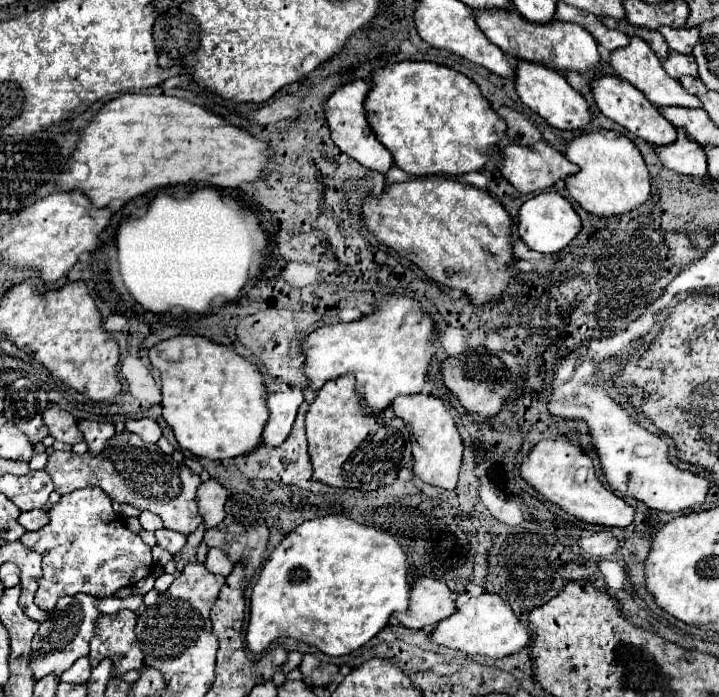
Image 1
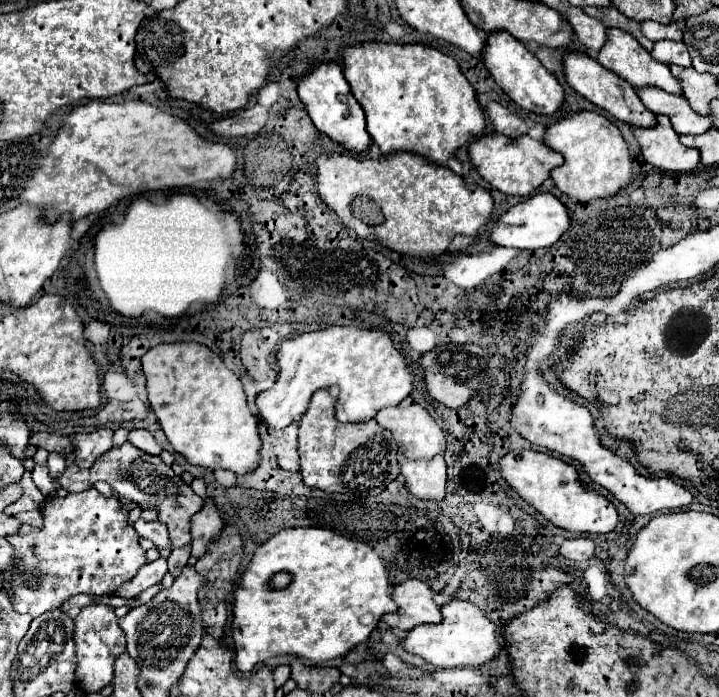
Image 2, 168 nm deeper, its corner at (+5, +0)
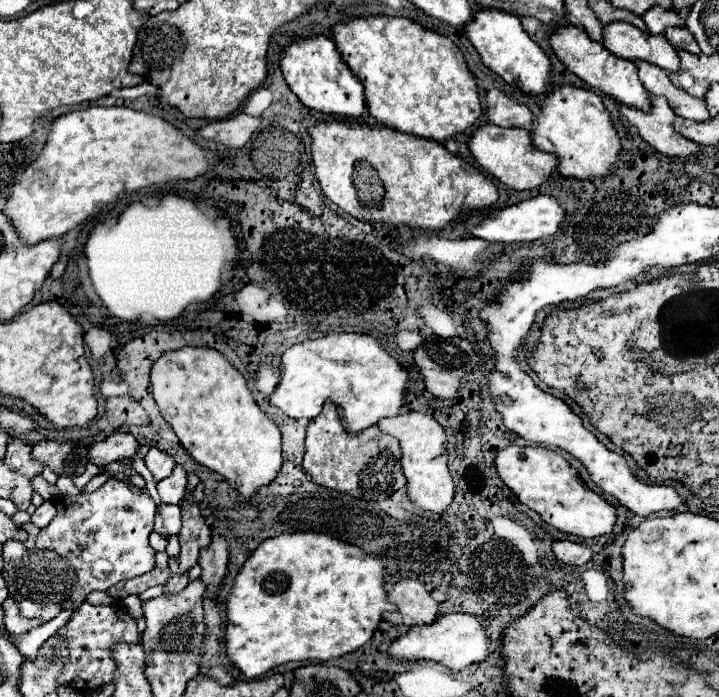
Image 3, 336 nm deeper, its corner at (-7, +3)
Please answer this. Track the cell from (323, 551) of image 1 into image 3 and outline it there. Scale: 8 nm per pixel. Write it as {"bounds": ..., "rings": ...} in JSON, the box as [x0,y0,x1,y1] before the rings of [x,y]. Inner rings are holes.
{"bounds":[226,532,396,678],"rings":[[[292,532],[292,534],[280,534],[276,538],[268,538],[264,540],[244,562],[244,566],[240,568],[238,576],[234,578],[234,586],[232,592],[226,598],[226,658],[230,660],[230,664],[234,668],[238,668],[246,678],[260,678],[264,676],[270,668],[286,664],[286,662],[326,662],[338,656],[344,656],[348,652],[358,650],[360,646],[364,646],[374,630],[378,628],[380,620],[382,620],[382,612],[394,612],[396,606],[388,602],[386,598],[386,590],[384,590],[384,578],[382,578],[382,564],[374,558],[364,554],[362,548],[352,546],[352,544],[344,544],[332,536],[326,534],[318,534],[318,532]]]}

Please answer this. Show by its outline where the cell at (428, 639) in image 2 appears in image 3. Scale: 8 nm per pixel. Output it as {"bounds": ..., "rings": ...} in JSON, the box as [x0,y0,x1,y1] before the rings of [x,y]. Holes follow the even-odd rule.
{"bounds":[388,614,488,670],"rings":[[[446,614],[428,626],[414,626],[404,636],[396,638],[388,648],[388,656],[396,662],[432,660],[450,670],[464,670],[472,662],[488,658],[488,638],[476,616],[470,614]]]}

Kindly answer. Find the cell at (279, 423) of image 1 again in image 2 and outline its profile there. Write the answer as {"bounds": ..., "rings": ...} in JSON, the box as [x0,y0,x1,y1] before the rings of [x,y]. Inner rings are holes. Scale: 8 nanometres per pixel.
{"bounds":[256,325,414,431],"rings":[[[330,325],[284,341],[276,357],[280,369],[278,379],[272,389],[256,397],[258,415],[272,431],[280,431],[296,417],[304,415],[312,393],[322,387],[338,389],[336,417],[342,423],[368,421],[382,407],[404,401],[414,387],[404,355],[394,347],[392,337],[384,331]]]}

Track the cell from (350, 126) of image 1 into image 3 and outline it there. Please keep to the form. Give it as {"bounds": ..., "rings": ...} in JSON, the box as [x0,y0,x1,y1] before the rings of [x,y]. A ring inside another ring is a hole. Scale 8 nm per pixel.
{"bounds":[280,34,366,118],"rings":[[[314,34],[302,40],[294,40],[280,54],[280,70],[290,90],[298,96],[298,100],[318,112],[324,114],[344,114],[358,118],[366,110],[364,88],[358,78],[352,76],[348,66],[340,60],[340,54],[334,42],[324,34]]]}

